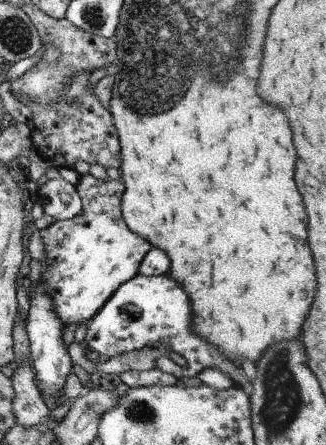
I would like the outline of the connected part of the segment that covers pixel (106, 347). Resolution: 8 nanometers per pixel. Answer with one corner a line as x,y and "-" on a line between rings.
137,273
131,280
121,284
97,311
97,314
87,322
86,337
83,344
88,351
95,350
95,352
110,358
119,353
134,351
144,346
165,344
167,352
156,362
156,367
164,373
175,375
181,380
182,378
195,378
205,368
218,368
233,380
235,386
243,388
246,384
249,384
249,377
241,367
237,368
234,364
231,364
226,356
213,348
213,344
201,338
201,336
197,336
191,330
191,318
193,318
191,316
191,304
189,304
189,298
187,298
181,284
175,284
175,280
171,280
167,274
143,276

